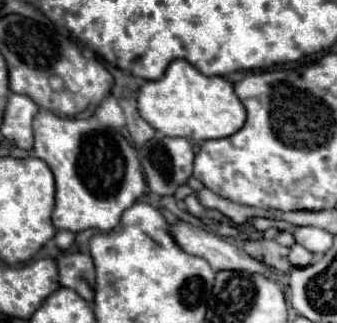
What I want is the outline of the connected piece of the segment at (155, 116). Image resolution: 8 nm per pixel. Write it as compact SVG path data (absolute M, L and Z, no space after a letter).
M177 59L157 81L145 81L139 89L139 115L165 137L207 141L229 137L245 123L245 107L223 77L207 77L191 63Z

